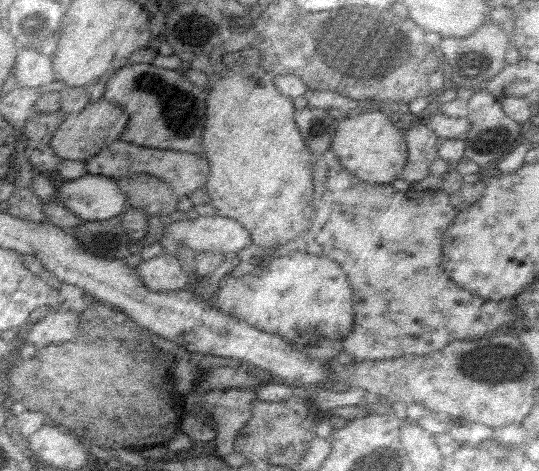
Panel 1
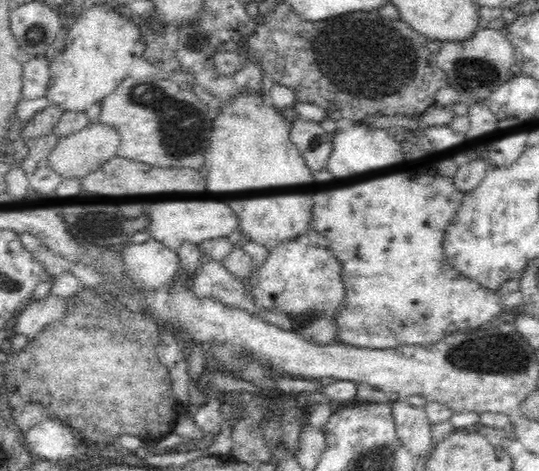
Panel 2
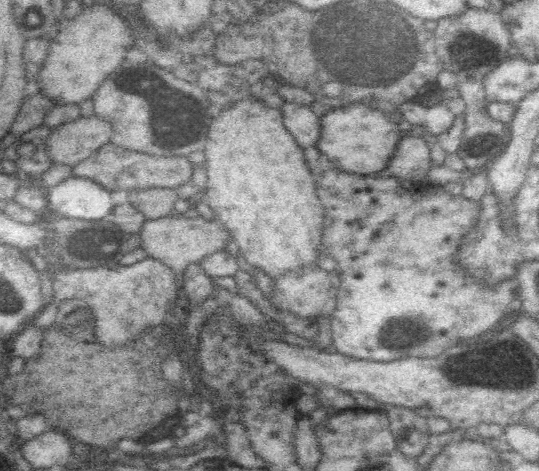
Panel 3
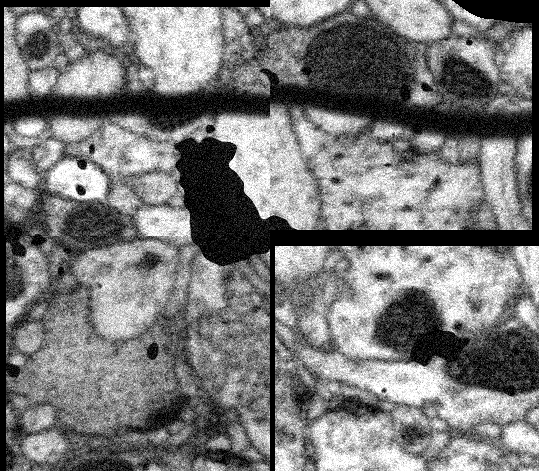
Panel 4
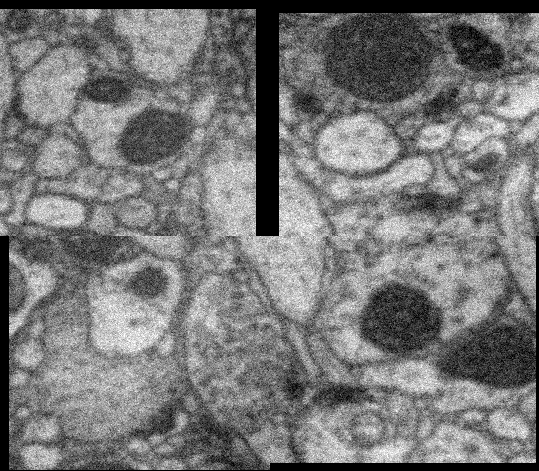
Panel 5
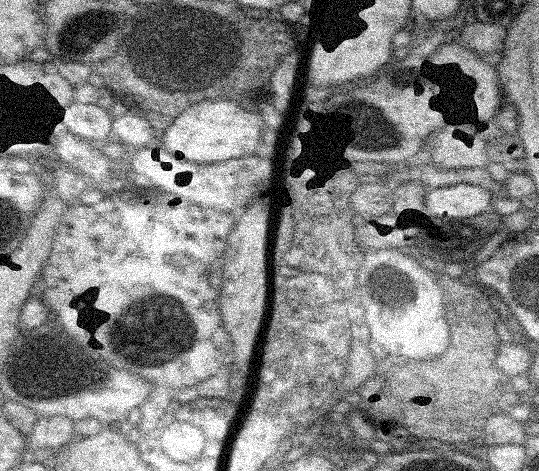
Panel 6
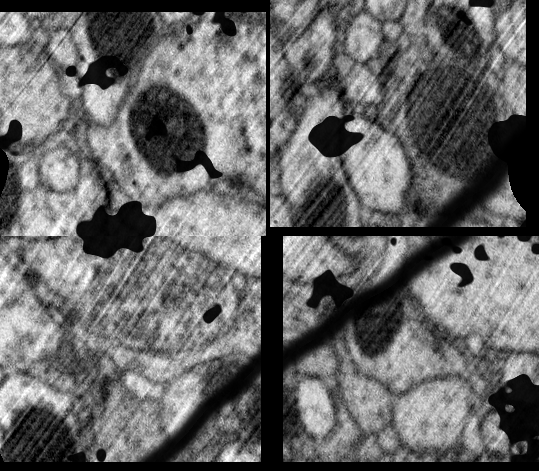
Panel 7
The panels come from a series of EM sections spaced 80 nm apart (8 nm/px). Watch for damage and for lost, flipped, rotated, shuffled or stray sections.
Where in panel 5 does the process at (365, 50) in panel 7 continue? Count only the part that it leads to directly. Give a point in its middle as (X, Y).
(471, 132)

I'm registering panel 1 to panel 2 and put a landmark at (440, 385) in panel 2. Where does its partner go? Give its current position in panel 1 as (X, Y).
(442, 397)

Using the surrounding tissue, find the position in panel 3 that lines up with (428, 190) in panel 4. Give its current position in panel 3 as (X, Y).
(436, 220)

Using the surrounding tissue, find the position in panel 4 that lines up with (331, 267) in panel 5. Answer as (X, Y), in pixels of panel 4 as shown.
(339, 264)

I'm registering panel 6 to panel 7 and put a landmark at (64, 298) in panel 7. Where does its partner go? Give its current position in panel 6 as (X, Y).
(281, 444)

